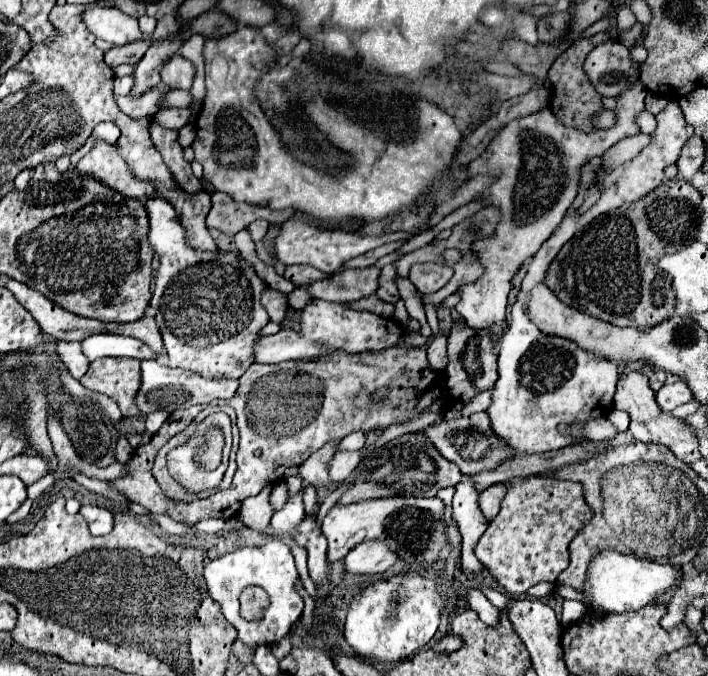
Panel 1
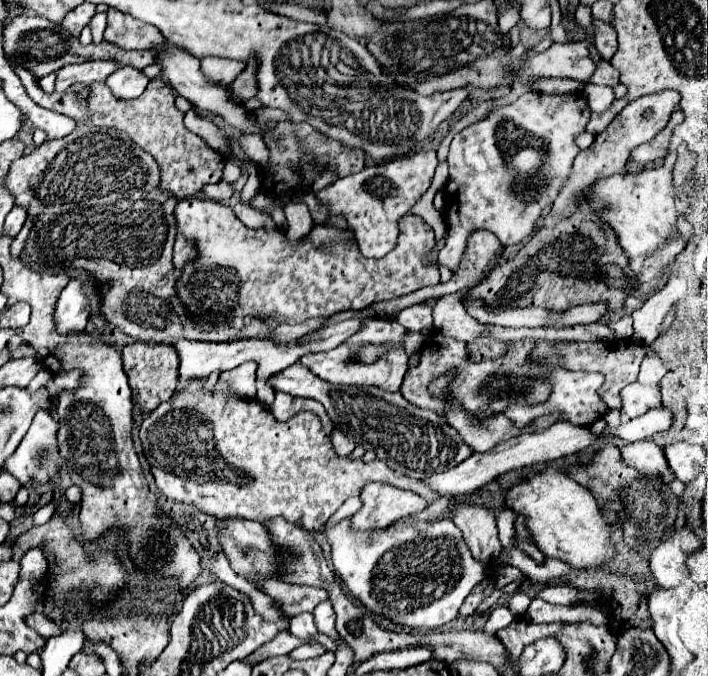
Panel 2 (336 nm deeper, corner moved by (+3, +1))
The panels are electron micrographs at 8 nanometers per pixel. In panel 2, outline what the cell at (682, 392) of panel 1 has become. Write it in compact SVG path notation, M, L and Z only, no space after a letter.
M636 381L622 389L622 411L628 417L644 415L648 409L660 407L658 403L662 403L658 385L640 385Z

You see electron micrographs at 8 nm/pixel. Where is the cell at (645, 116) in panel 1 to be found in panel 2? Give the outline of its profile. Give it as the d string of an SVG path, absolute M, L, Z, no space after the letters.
M588 85L582 95L586 97L592 111L606 111L614 101L614 91L606 85Z

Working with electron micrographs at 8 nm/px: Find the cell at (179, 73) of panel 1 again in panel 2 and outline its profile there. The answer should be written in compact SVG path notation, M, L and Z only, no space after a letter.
M204 57L202 59L202 71L214 83L230 85L244 69L246 69L246 63L234 61L234 59L222 59L222 57Z

